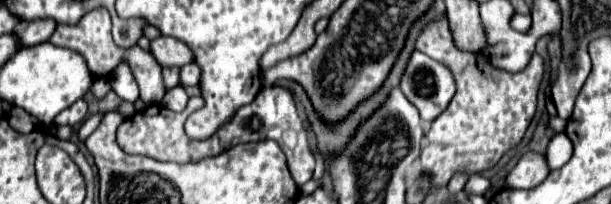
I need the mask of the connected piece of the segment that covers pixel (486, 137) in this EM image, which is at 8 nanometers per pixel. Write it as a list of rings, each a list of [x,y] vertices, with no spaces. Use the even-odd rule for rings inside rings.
[[[446,19],[428,25],[418,37],[416,49],[440,63],[446,63],[458,85],[456,97],[426,133],[426,145],[420,155],[422,169],[432,175],[434,185],[446,185],[458,171],[474,175],[494,167],[500,157],[524,137],[536,113],[536,93],[544,73],[542,57],[534,53],[524,71],[504,73],[502,69],[492,67],[484,55],[456,49]]]

